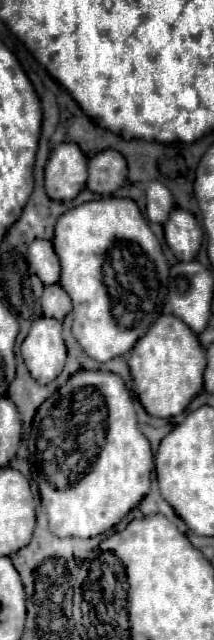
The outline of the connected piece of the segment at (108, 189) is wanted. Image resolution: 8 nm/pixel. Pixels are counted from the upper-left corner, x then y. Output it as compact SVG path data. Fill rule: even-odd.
M101 151L89 159L87 189L99 195L113 195L127 179L127 163L117 151Z

